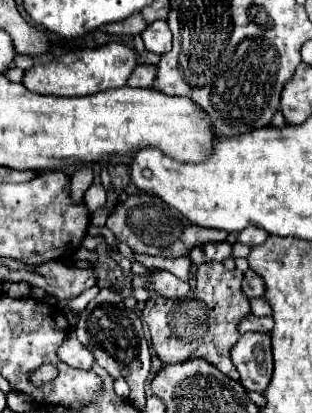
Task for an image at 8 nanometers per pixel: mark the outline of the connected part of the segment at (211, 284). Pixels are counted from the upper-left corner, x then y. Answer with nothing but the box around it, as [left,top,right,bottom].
[142,261,250,381]

